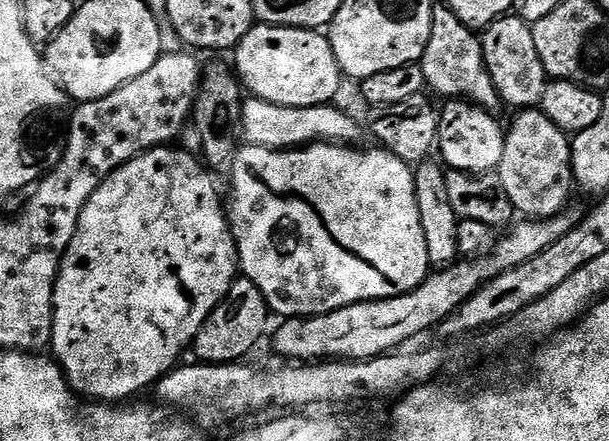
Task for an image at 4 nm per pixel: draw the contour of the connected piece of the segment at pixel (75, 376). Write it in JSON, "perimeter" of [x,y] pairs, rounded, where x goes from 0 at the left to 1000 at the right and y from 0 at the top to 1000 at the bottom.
{"perimeter":[[[282,329],[256,331],[251,340],[236,340],[209,372],[197,376],[176,408],[163,417],[158,435],[143,454],[123,517],[123,535],[100,585],[100,608],[94,615],[94,642],[87,655],[87,773],[84,803],[107,844],[107,864],[120,878],[135,905],[158,907],[174,916],[199,916],[217,893],[250,878],[264,864],[279,839],[299,819],[297,800],[315,787],[327,744],[346,717],[346,707],[373,671],[379,644],[392,626],[389,556],[383,524],[376,517],[371,469],[366,449],[356,442],[356,422],[328,365],[322,367],[304,340],[284,340]]]}

